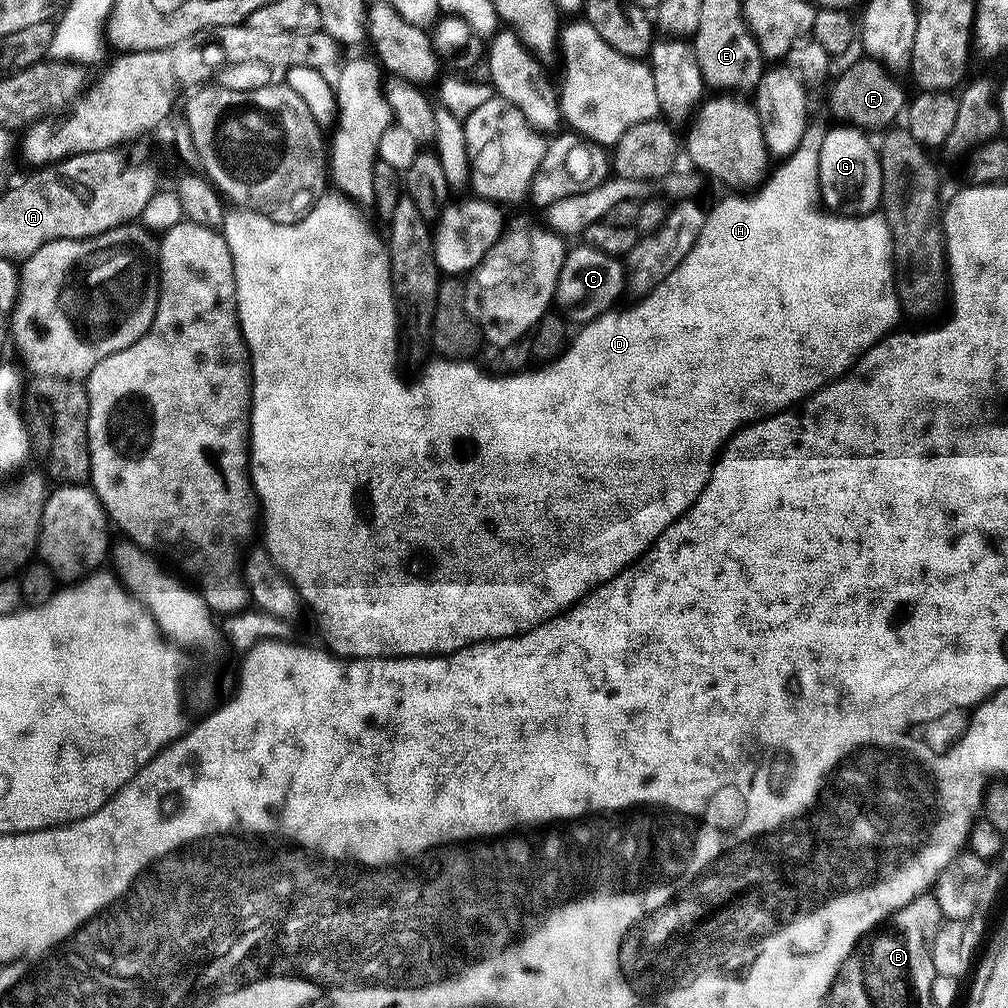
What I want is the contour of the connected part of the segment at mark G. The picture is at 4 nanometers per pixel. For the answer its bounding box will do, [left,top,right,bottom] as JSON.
[818,126,883,216]

